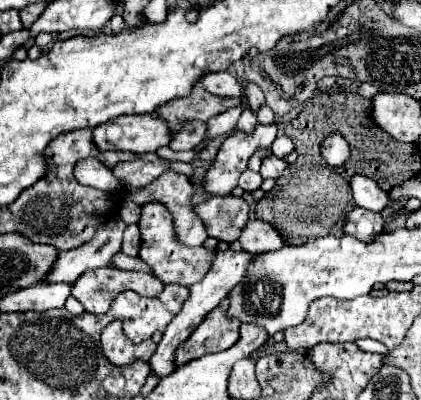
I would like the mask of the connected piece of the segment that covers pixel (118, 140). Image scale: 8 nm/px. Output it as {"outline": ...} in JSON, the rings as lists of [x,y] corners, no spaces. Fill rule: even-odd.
{"outline":[[[120,115],[94,129],[94,141],[104,151],[150,153],[170,143],[170,127],[156,115]]]}

